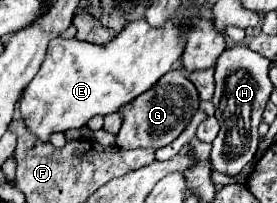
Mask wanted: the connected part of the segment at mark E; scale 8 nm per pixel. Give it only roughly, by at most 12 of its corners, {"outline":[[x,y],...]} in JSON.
{"outline":[[181,27],[53,39],[19,103],[45,143],[179,65]]}

